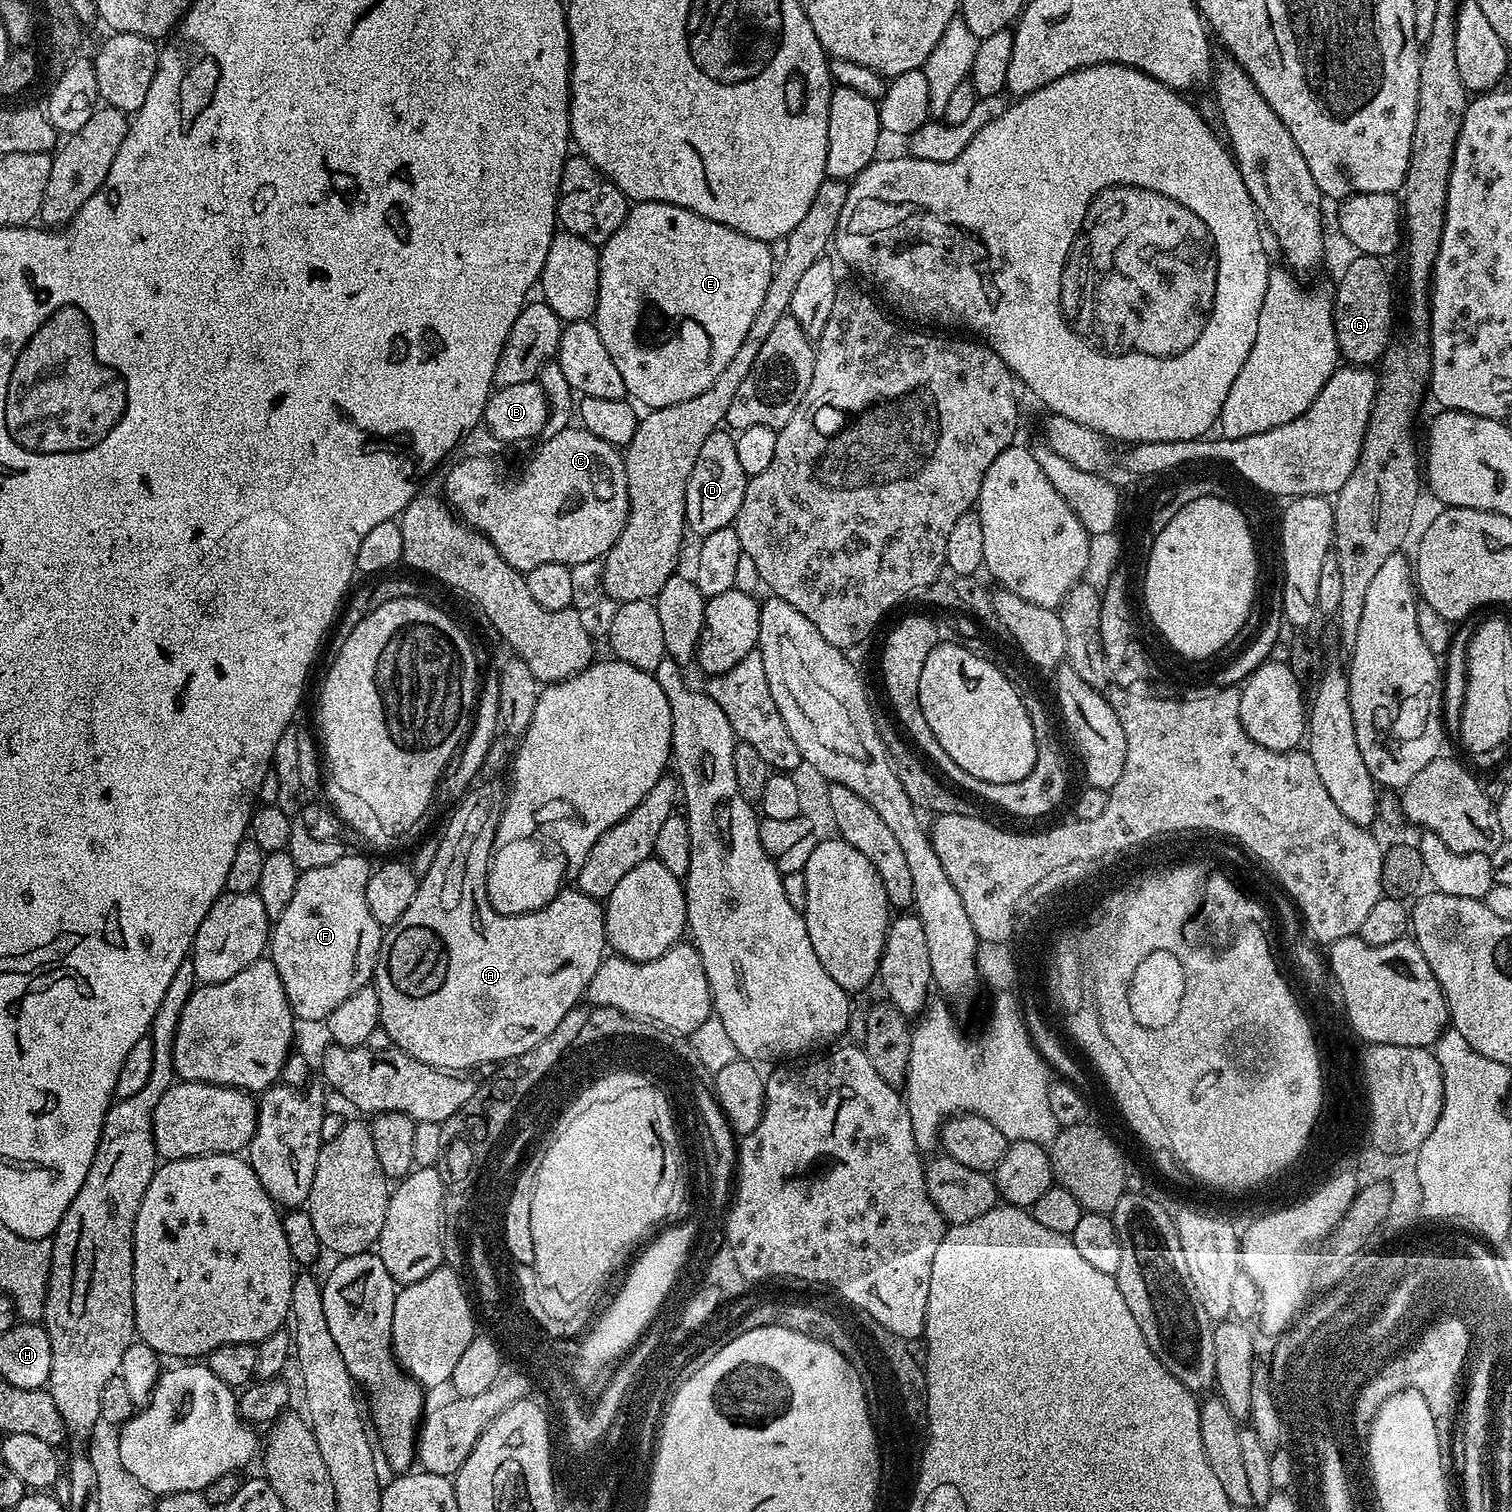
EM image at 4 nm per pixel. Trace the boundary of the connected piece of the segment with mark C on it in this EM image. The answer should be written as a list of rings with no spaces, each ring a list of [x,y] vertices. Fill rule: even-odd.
[[[569,426],[547,437],[543,441],[545,443],[533,454],[528,460],[528,465],[524,468],[524,473],[517,478],[516,484],[512,480],[508,480],[504,476],[504,472],[495,464],[496,460],[491,456],[470,457],[464,456],[460,461],[449,470],[444,476],[444,492],[443,499],[449,508],[468,525],[469,528],[476,529],[496,547],[496,553],[506,562],[510,562],[510,566],[514,566],[518,571],[527,573],[534,570],[534,566],[542,566],[543,564],[567,564],[569,566],[577,566],[576,564],[588,564],[591,560],[599,561],[614,546],[614,542],[618,542],[618,538],[622,534],[622,530],[628,521],[628,487],[626,486],[626,470],[624,469],[624,457],[621,449],[610,442],[602,442],[602,438],[594,438],[594,434],[590,434],[584,428],[579,426]]]

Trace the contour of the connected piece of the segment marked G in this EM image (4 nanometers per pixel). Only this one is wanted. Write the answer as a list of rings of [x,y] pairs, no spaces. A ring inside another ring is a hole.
[[[1364,253],[1354,256],[1333,291],[1336,345],[1341,359],[1351,367],[1371,367],[1382,357],[1392,340],[1392,288],[1379,257]]]

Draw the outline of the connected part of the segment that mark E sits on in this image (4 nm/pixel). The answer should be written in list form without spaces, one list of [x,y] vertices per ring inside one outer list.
[[[636,202],[631,205],[618,230],[610,234],[610,238],[599,249],[600,273],[598,274],[598,298],[596,299],[596,315],[594,323],[598,330],[598,338],[602,338],[602,346],[610,358],[614,358],[614,366],[618,366],[618,374],[622,374],[622,382],[626,386],[628,396],[633,401],[641,400],[645,409],[670,406],[674,402],[693,400],[702,390],[730,366],[734,354],[738,354],[738,346],[746,339],[746,330],[750,330],[750,322],[754,322],[754,314],[758,314],[758,306],[762,306],[762,298],[766,298],[766,286],[770,286],[770,278],[774,271],[774,256],[767,243],[758,238],[750,238],[730,226],[722,226],[710,218],[702,218],[702,214],[694,214],[682,206],[663,204],[662,202]]]

